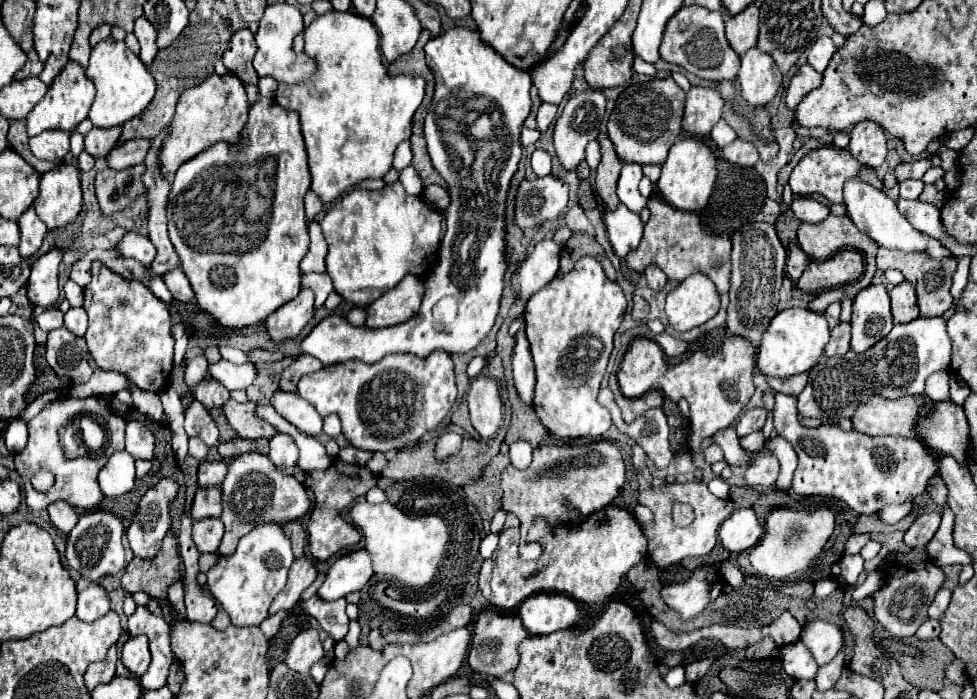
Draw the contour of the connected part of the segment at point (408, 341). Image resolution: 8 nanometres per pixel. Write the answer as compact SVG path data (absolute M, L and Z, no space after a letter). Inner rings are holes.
M454 27L454 29L448 29L444 31L442 35L438 37L432 37L426 47L426 63L428 67L432 69L434 77L436 77L436 91L434 91L434 97L432 97L432 103L430 103L430 111L428 111L428 117L426 117L426 123L424 123L424 131L426 131L426 143L428 143L428 153L430 153L430 159L434 163L434 169L446 179L448 183L448 193L452 197L452 205L446 209L446 233L444 233L444 239L440 243L440 253L438 253L438 261L434 265L434 269L430 271L430 275L426 277L426 293L424 293L424 301L422 301L422 307L418 311L418 315L414 315L410 321L402 323L402 325L394 325L394 327L384 327L384 329L368 329L368 327L354 327L352 323L348 323L346 317L342 315L328 315L326 319L322 319L312 331L310 335L300 343L300 353L304 355L312 355L316 359L322 361L324 367L328 365L334 365L334 363L342 363L342 361L352 361L352 359L360 359L364 363L376 363L378 359L390 355L390 353L410 353L410 355L416 355L416 357L426 357L430 355L432 351L436 349L444 349L448 353L468 353L472 349L476 349L484 337L490 333L492 325L494 325L494 319L496 319L496 313L498 313L498 307L500 307L500 295L502 295L502 277L504 277L504 271L506 271L506 257L504 257L504 199L506 199L506 191L508 191L508 185L510 185L510 179L512 175L516 173L518 169L518 161L522 157L522 147L520 147L520 129L522 129L522 123L526 121L526 117L530 115L530 107L532 107L532 101L530 101L530 85L532 85L532 77L528 71L522 71L522 69L516 69L514 65L506 63L492 47L488 47L478 31L472 31L472 29L466 29L466 27ZM480 115L496 115L496 121L492 119L492 129L488 131L498 131L498 135L494 135L492 139L488 141L482 141L482 139L474 139L472 131L486 131L486 127L482 123L478 123Z

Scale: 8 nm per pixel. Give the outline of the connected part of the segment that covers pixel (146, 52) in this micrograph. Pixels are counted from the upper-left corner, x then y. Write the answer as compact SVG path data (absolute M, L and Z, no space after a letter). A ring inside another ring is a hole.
M138 17L134 23L134 35L140 41L140 59L144 65L150 65L158 47L156 47L156 31L152 23L144 17Z

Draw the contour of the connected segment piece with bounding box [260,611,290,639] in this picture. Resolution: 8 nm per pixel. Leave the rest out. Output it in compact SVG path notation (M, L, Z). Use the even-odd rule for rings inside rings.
M278 611L278 613L274 613L274 615L268 615L268 617L260 623L260 629L262 629L262 633L266 635L266 639L272 639L272 637L278 633L280 623L282 623L282 619L284 619L288 613L290 613L290 611Z

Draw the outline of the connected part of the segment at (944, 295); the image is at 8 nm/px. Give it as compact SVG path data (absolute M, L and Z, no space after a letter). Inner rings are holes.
M878 249L876 265L878 265L878 269L880 267L898 269L906 277L906 281L910 281L914 285L916 295L918 295L918 309L920 309L922 319L942 315L944 311L948 311L954 305L954 297L950 295L950 287L952 287L952 275L956 271L956 259L944 259L942 263L938 263L938 261L926 259L926 255L922 255L922 253L902 253L902 251Z

